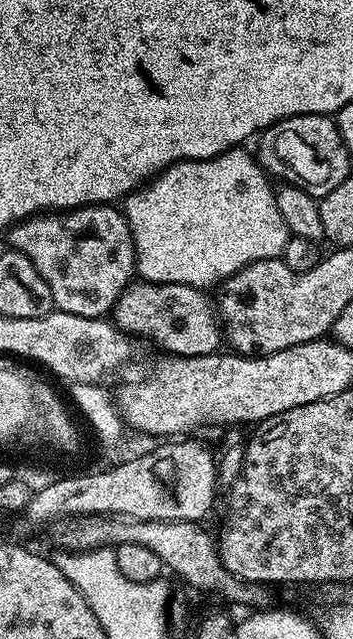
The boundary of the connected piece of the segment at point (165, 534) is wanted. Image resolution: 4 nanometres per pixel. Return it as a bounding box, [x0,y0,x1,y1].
[60,515,269,609]

